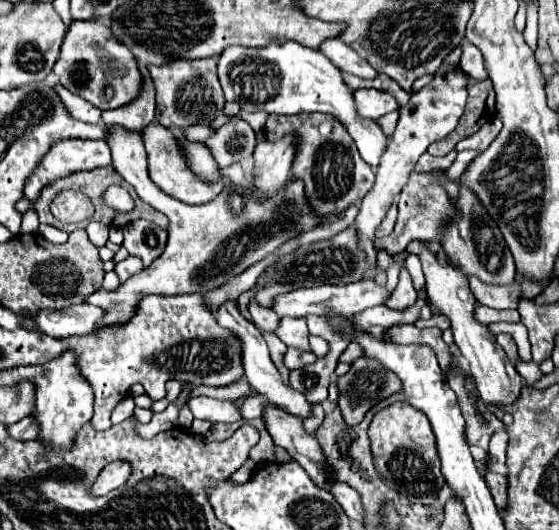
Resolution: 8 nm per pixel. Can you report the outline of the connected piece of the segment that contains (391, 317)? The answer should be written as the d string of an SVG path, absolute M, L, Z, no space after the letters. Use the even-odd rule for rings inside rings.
M425 287L421 291L417 291L417 301L415 305L397 311L397 309L389 309L387 305L379 305L379 307L369 307L365 311L361 311L359 315L355 315L355 327L361 329L369 329L373 325L381 325L385 329L393 327L393 325L405 325L405 323L415 323L419 319L419 311L421 307L427 303L425 299Z

